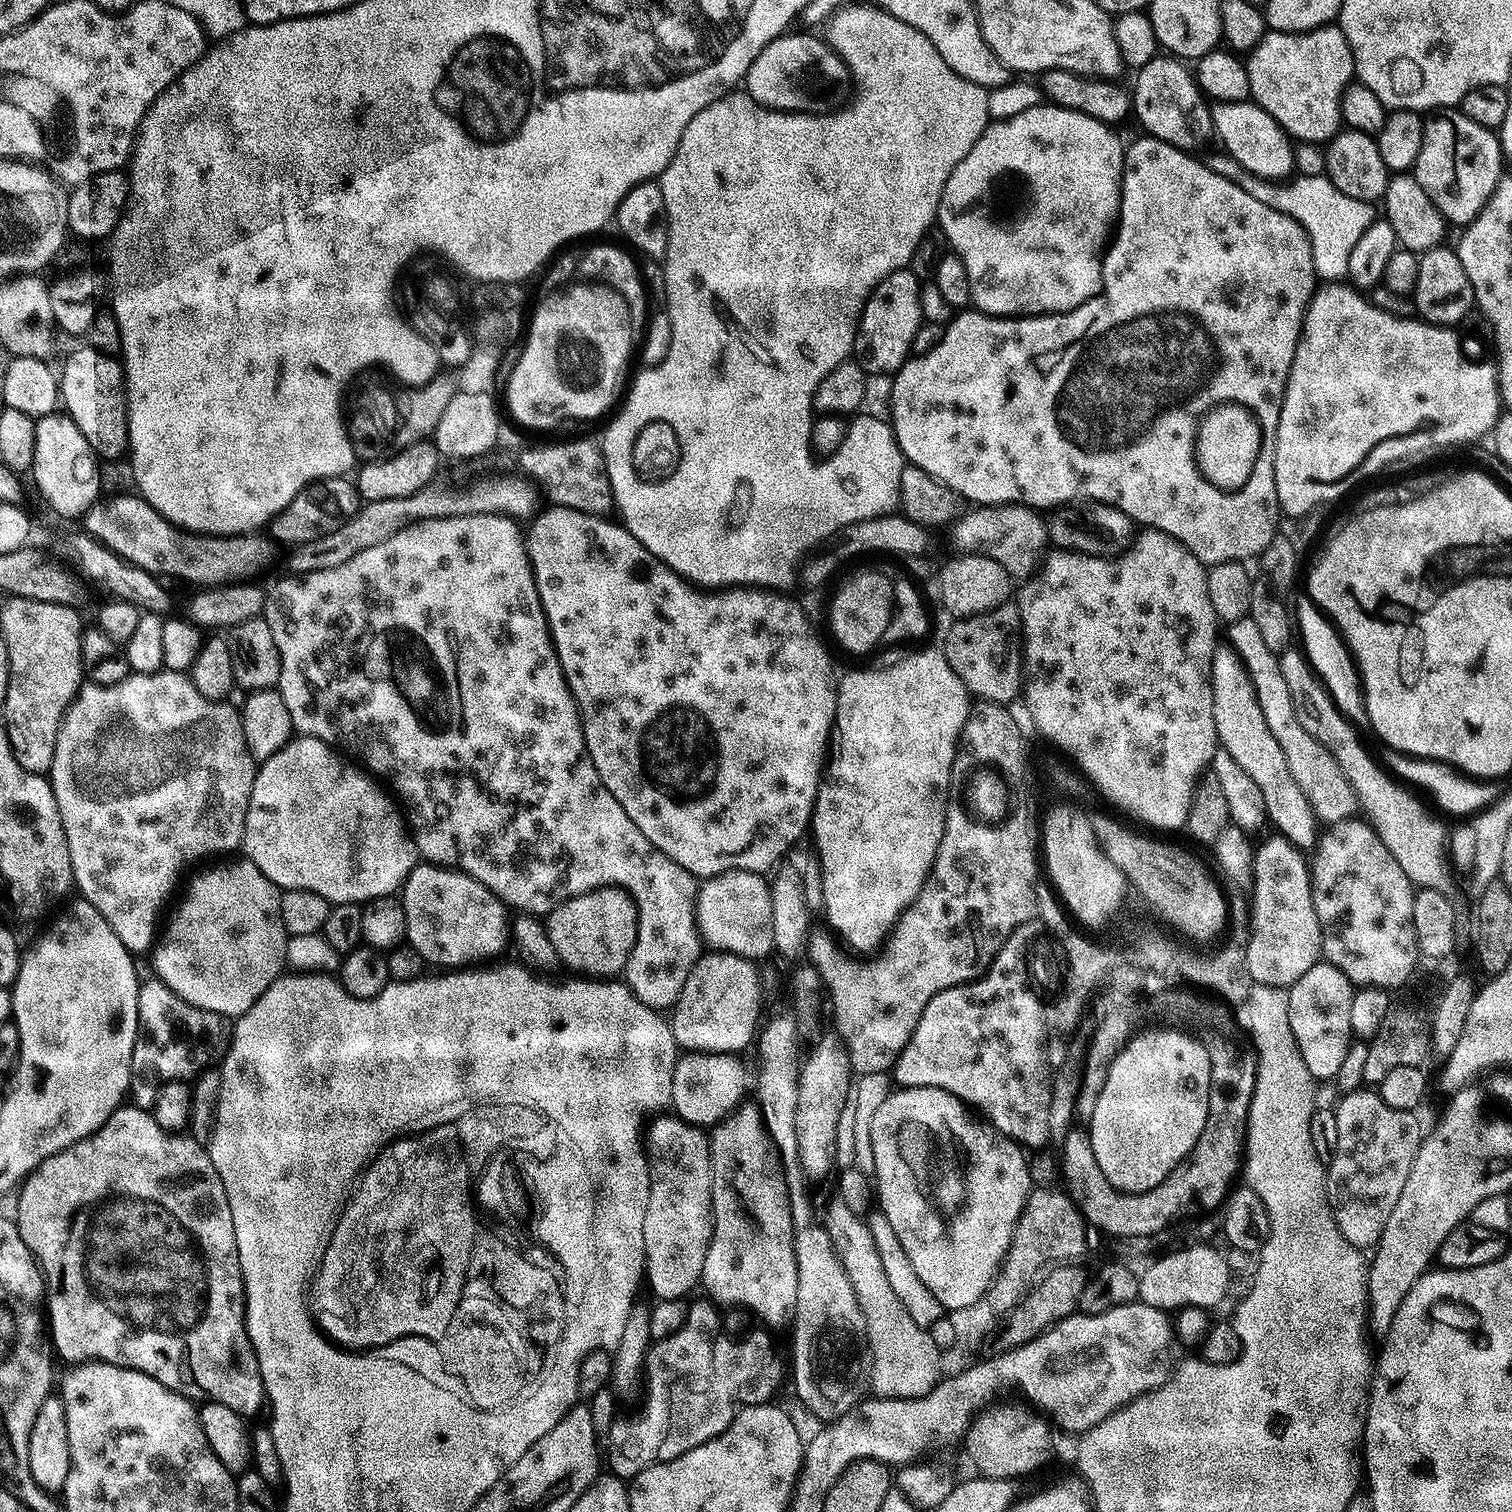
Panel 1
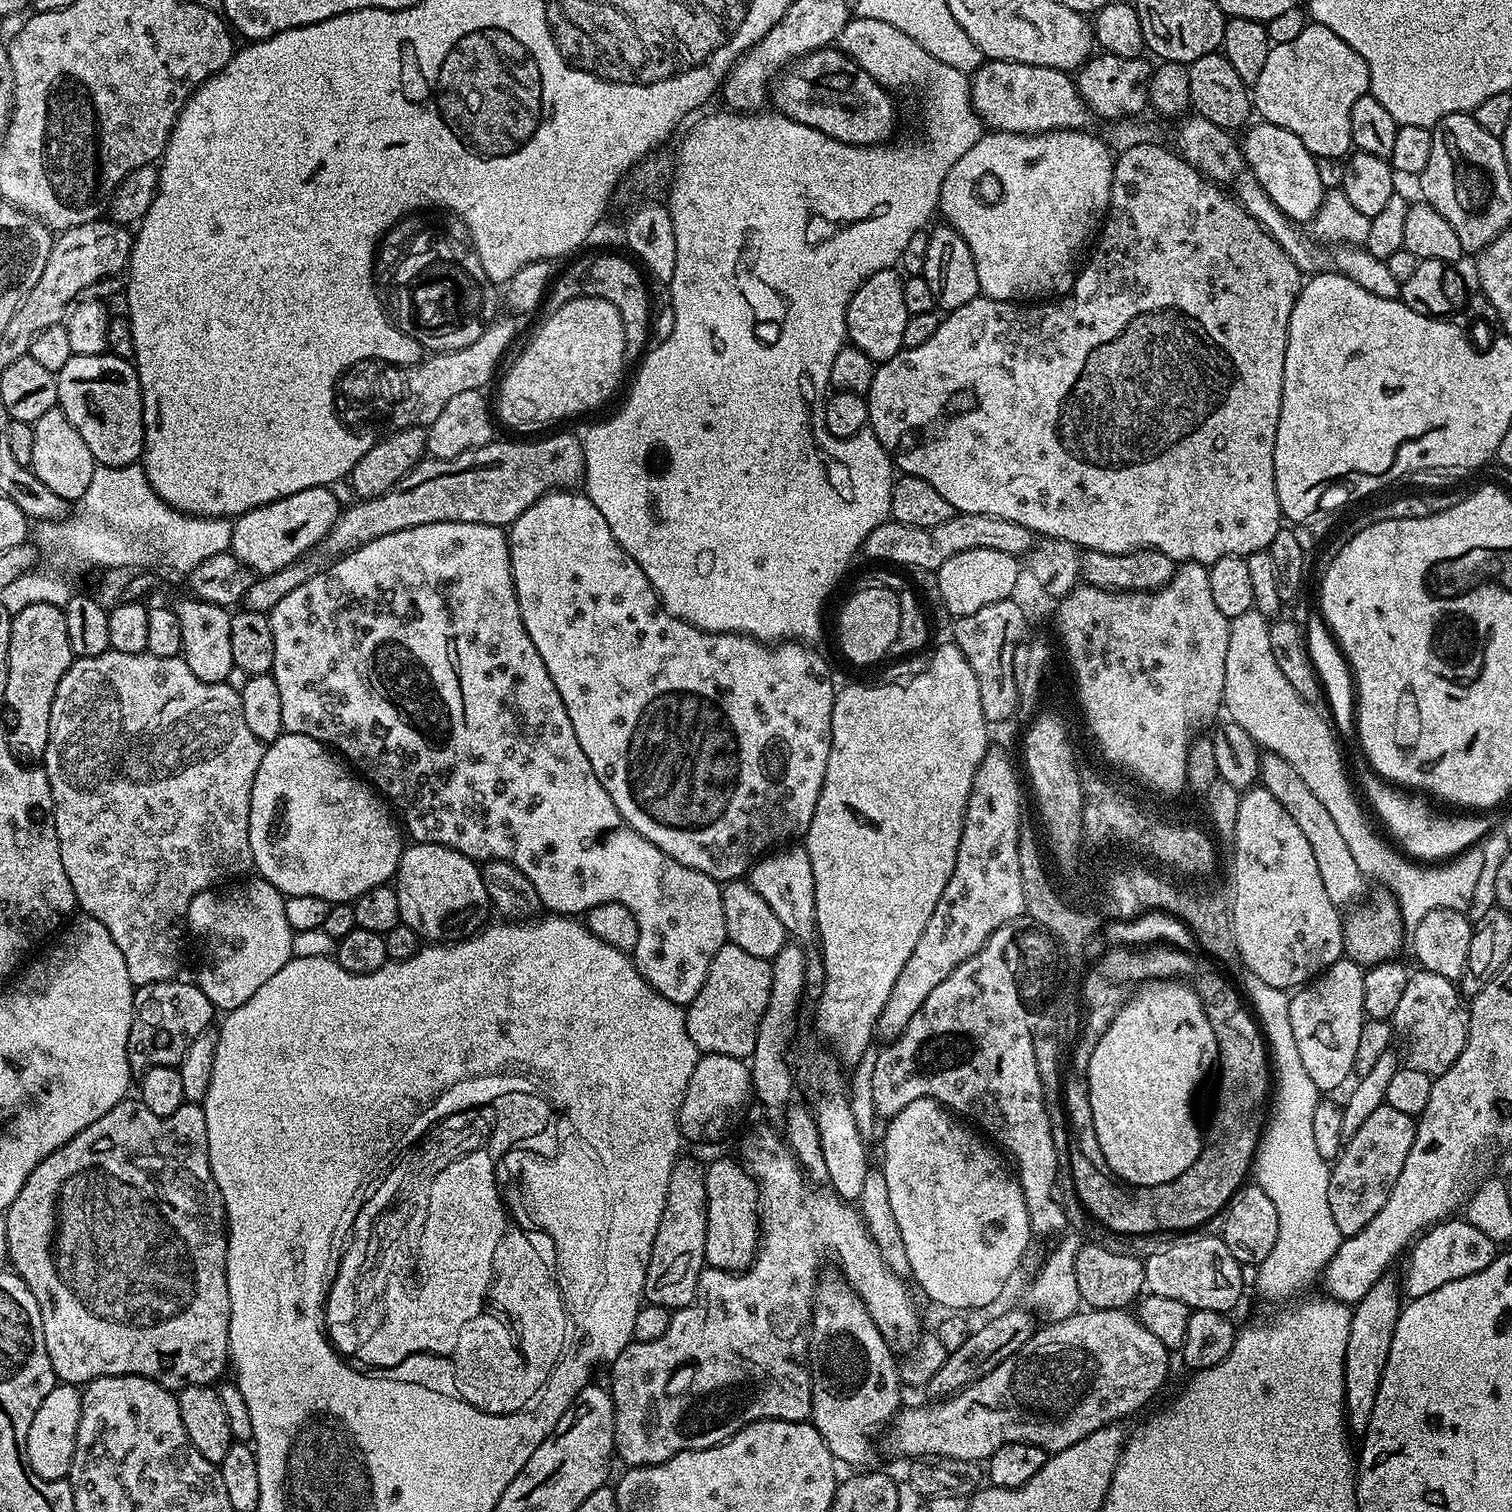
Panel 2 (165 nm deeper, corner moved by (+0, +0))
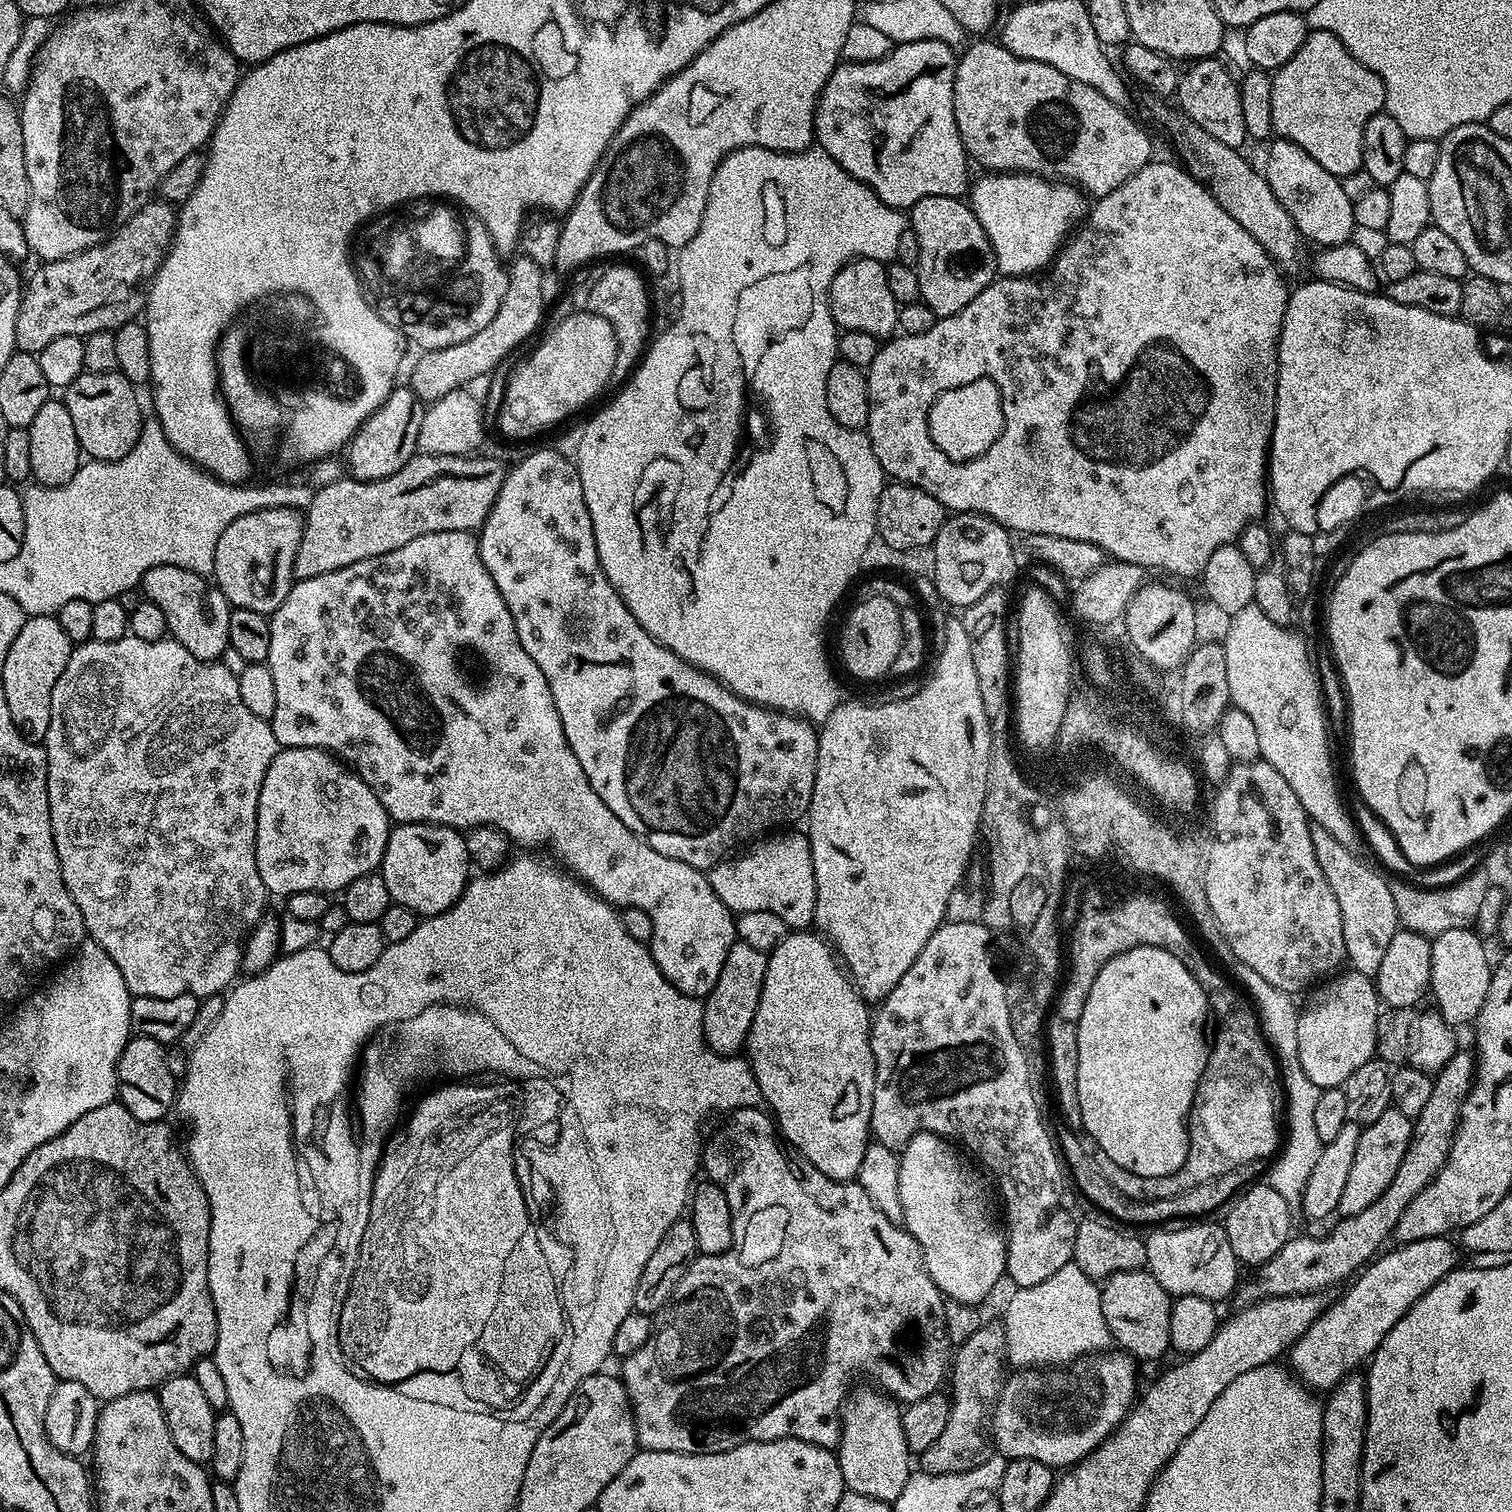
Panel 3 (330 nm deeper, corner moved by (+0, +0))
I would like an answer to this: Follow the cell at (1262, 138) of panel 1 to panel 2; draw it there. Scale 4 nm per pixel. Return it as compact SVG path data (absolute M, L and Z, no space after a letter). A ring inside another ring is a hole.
M1266 122L1256 124L1255 128L1249 127L1243 133L1244 140L1242 136L1240 142L1247 164L1266 190L1267 196L1286 213L1289 220L1298 224L1310 222L1316 216L1326 191L1317 159L1312 152L1306 150L1296 134L1284 127Z

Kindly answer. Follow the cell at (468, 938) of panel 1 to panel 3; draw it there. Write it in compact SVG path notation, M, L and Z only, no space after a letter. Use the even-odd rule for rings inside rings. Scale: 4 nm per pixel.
M396 824L389 831L380 877L390 890L393 904L414 910L417 917L442 914L464 893L470 879L470 857L464 832L441 824Z

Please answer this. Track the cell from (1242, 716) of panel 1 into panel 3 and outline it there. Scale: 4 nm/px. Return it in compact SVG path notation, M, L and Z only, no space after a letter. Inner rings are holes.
M1311 825L1310 842L1314 842L1318 866L1322 866L1322 874L1326 874L1326 882L1330 882L1334 898L1338 898L1338 910L1342 910L1342 938L1347 963L1355 971L1375 977L1400 922L1394 906L1392 884L1384 881L1370 865L1363 864L1357 853L1342 846L1342 842L1338 842L1338 838L1332 837L1322 826Z

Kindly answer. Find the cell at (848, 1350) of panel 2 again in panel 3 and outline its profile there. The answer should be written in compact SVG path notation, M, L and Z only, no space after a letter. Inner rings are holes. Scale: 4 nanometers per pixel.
M853 1387L845 1399L838 1445L840 1469L847 1491L895 1502L912 1475L914 1464L908 1461L910 1453L897 1401L872 1388Z

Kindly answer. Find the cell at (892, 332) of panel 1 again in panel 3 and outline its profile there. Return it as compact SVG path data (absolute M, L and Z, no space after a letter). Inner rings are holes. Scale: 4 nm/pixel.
M861 256L844 264L842 270L834 274L834 282L828 291L828 305L837 329L845 332L862 330L877 338L891 337L897 331L898 305L886 283L887 273L888 269L881 261Z

